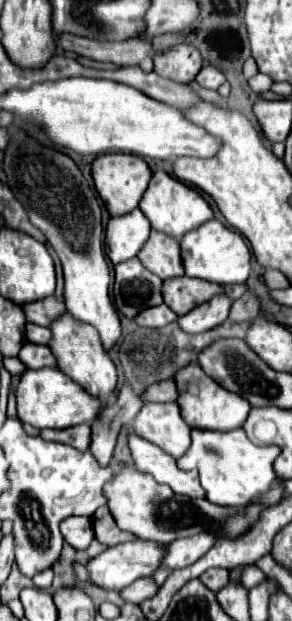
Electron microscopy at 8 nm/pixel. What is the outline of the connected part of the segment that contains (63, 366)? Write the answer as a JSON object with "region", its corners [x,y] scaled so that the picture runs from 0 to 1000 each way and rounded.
{"region":[[[216,502],[216,512],[195,512],[168,525],[168,531],[175,531],[168,560],[195,576],[195,593],[209,599],[223,599],[229,605],[243,605],[305,634],[332,638],[360,657],[387,634],[387,625],[401,618],[401,599],[394,599],[394,586],[380,583],[353,554],[339,551],[339,538],[325,538],[325,528],[298,525],[298,519],[257,519],[257,512],[243,512],[243,506]]]}

